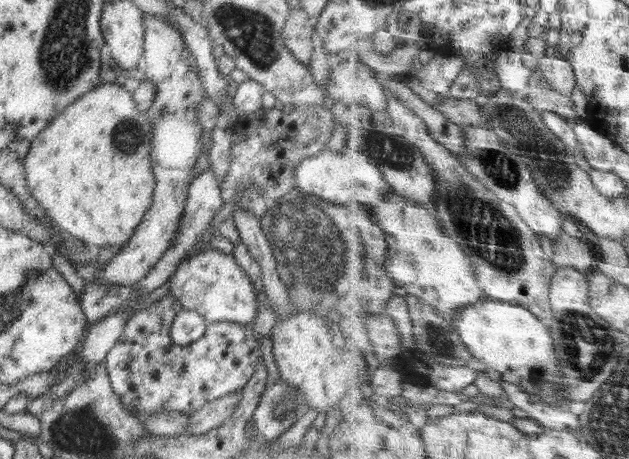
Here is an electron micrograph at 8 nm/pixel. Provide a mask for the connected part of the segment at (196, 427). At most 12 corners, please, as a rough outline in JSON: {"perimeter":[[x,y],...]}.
{"perimeter":[[238,394],[206,402],[189,413],[187,433],[199,436],[232,415]]}

